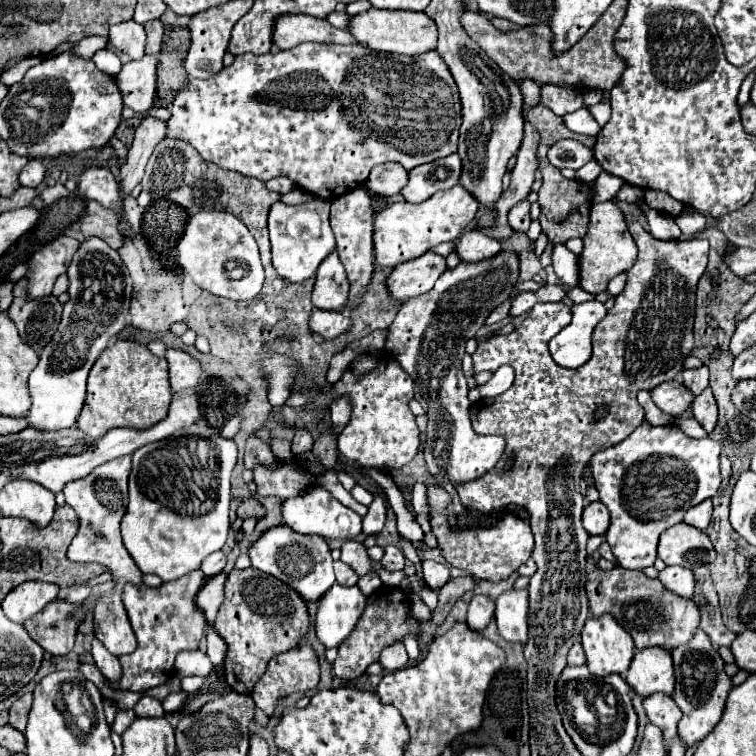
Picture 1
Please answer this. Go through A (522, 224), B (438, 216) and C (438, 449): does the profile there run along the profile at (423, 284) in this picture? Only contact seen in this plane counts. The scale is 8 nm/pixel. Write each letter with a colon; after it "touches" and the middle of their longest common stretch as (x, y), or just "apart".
A: apart
B: touches (411, 259)
C: touches (427, 291)

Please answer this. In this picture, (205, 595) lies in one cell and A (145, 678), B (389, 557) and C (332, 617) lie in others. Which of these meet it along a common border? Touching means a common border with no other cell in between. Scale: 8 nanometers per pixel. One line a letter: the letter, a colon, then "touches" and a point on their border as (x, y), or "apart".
A: touches (196, 602)
B: apart
C: apart

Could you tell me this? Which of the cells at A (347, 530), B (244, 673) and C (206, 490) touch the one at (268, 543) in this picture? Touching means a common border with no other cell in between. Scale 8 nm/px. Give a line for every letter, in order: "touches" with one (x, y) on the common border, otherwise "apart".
A: touches (304, 533)
B: touches (282, 581)
C: apart

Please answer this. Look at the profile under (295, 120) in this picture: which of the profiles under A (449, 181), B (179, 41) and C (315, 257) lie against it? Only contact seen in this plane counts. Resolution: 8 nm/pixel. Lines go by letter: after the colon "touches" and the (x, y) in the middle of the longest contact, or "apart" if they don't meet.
A: touches (433, 161)
B: touches (177, 92)
C: touches (323, 199)

